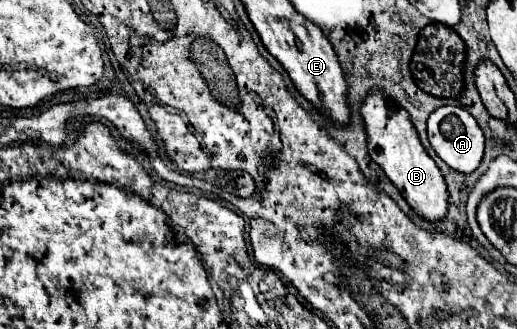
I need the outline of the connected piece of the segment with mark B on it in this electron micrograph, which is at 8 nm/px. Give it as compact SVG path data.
M372 92L364 100L360 114L366 124L368 134L368 152L372 160L386 172L392 184L402 192L408 206L424 220L436 224L448 214L448 186L442 178L436 162L426 154L424 146L418 140L416 128L410 122L410 116L400 106L392 104L382 92Z

